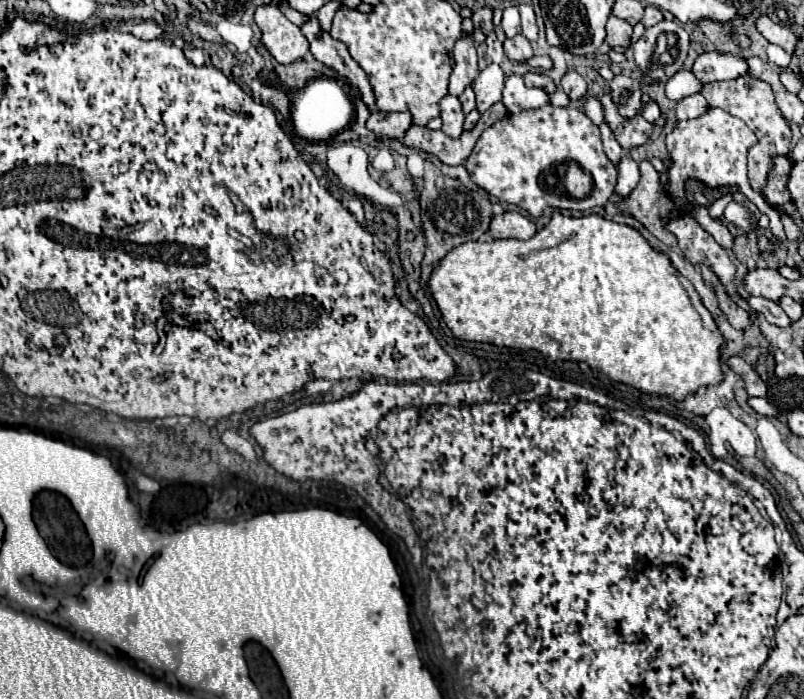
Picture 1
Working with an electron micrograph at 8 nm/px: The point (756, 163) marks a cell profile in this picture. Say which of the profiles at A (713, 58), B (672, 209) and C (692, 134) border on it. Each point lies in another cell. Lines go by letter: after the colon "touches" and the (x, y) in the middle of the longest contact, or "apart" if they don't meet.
A: touches (726, 79)
B: apart
C: touches (748, 149)

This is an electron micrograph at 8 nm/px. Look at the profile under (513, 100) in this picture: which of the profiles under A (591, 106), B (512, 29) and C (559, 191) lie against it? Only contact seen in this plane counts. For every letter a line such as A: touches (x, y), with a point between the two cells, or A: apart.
A: apart
B: apart
C: touches (528, 109)

